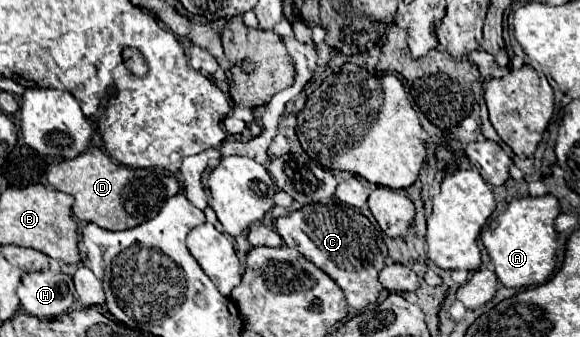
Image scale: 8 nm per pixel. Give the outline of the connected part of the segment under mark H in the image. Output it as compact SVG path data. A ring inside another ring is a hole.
M51 270L23 274L17 296L23 310L37 318L55 318L73 306L73 294L67 288L65 276Z

